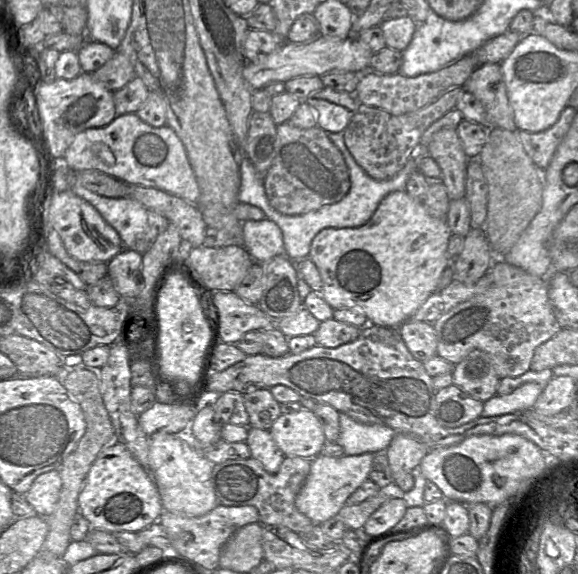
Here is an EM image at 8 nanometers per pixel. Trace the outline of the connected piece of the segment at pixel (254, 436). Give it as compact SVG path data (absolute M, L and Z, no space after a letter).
M248 427L246 443L251 457L256 459L267 472L271 474L278 472L285 455L274 442L269 430Z

